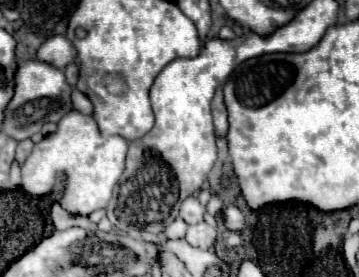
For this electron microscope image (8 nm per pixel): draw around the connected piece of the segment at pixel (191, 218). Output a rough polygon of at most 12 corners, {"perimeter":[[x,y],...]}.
{"perimeter":[[196,195],[184,199],[180,217],[188,225],[200,223],[204,215]]}

